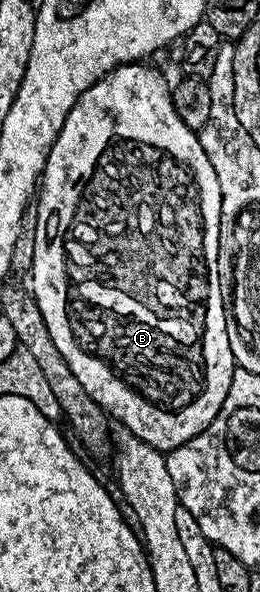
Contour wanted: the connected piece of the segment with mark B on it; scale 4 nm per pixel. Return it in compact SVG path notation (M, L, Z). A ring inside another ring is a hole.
M137 62L119 64L113 72L107 72L101 80L91 84L78 102L74 102L70 114L66 114L66 122L40 177L36 204L38 226L30 291L38 302L38 310L42 310L42 318L46 318L46 330L50 330L54 346L58 346L58 354L66 358L70 370L74 370L74 378L82 382L82 390L86 390L119 427L130 430L130 434L165 454L202 434L202 430L214 422L218 410L222 410L222 402L226 402L230 390L230 378L238 365L230 350L218 274L222 190L218 186L218 174L214 174L214 166L210 166L210 158L206 158L206 150L202 150L199 135L192 132L190 126L178 118L178 110L174 110L170 80L158 69L151 68L148 62Z

